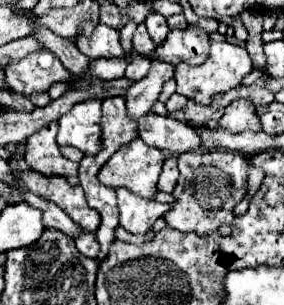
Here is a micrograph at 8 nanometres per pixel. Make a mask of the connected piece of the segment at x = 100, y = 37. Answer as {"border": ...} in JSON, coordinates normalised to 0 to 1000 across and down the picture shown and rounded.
{"border":[[[342,82],[320,108],[320,121],[271,115],[264,128],[278,167],[306,187],[356,193],[356,187],[440,187],[426,141],[419,141],[419,102],[405,102],[384,82]]]}

